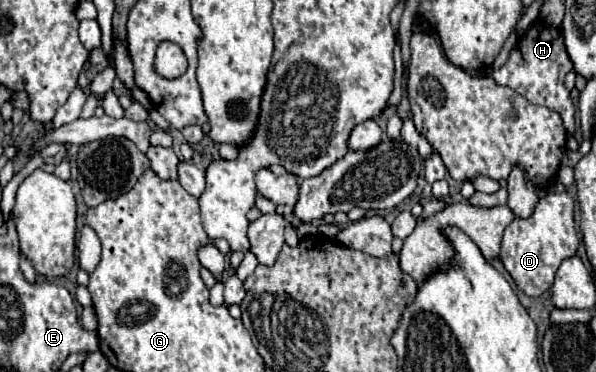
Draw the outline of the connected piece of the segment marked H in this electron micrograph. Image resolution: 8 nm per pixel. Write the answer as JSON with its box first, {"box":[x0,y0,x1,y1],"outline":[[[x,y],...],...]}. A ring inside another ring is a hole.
{"box":[491,22,575,134],"outline":[[[535,22],[531,26],[531,30],[527,30],[527,34],[511,50],[507,64],[501,66],[499,70],[491,70],[491,76],[499,84],[509,86],[515,92],[519,92],[521,96],[525,96],[531,104],[547,106],[547,108],[559,112],[559,116],[563,118],[565,130],[571,134],[571,132],[575,132],[575,106],[571,102],[569,90],[563,84],[565,74],[571,70],[573,70],[573,64],[565,52],[561,30],[559,28],[547,28],[541,22]]]}

